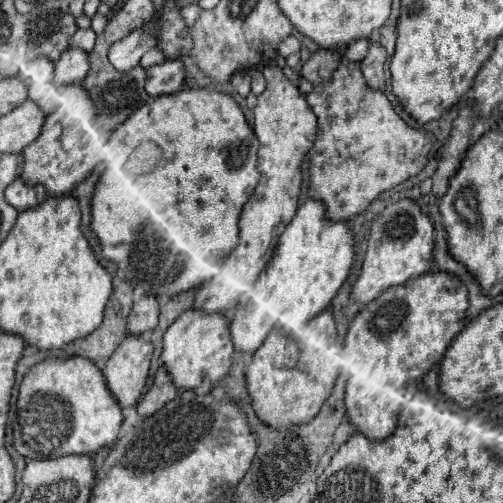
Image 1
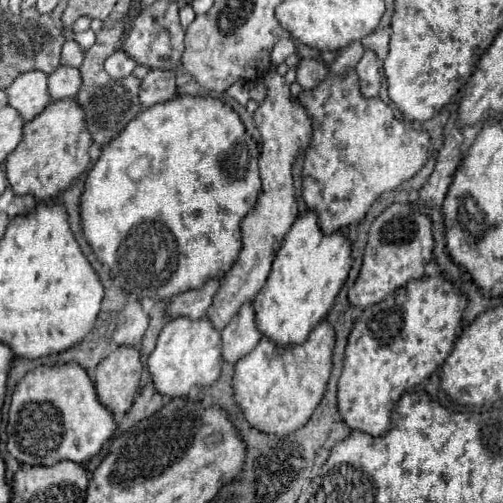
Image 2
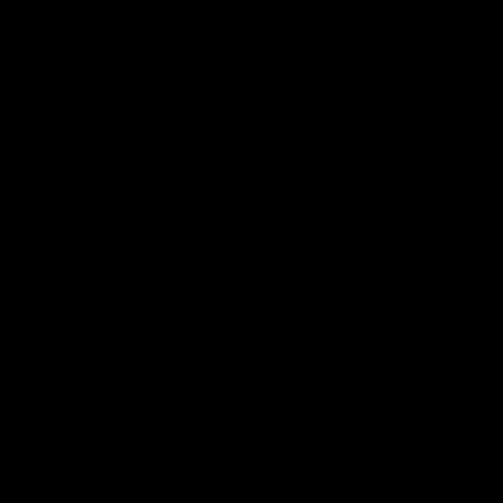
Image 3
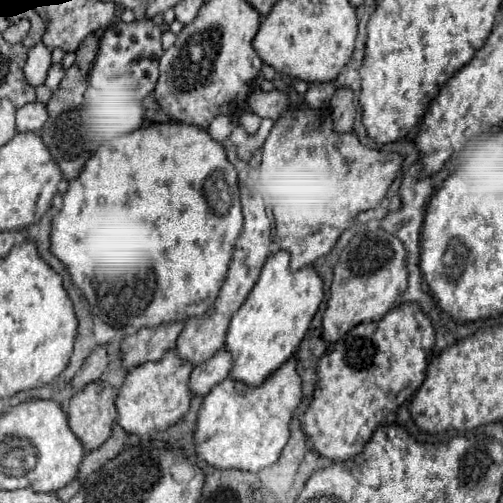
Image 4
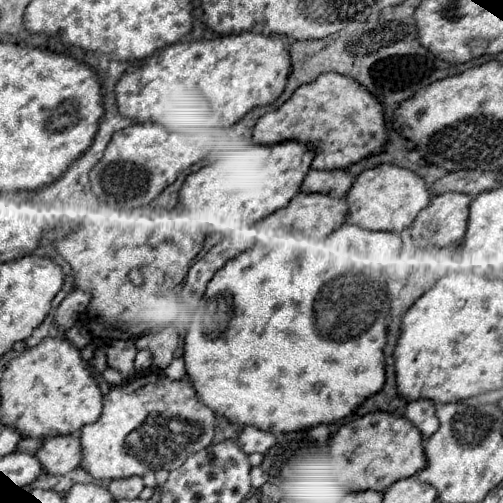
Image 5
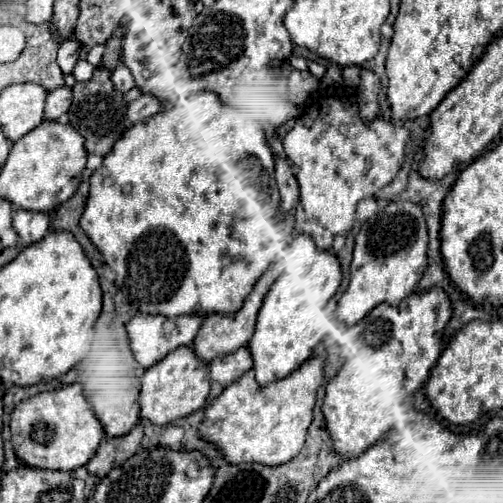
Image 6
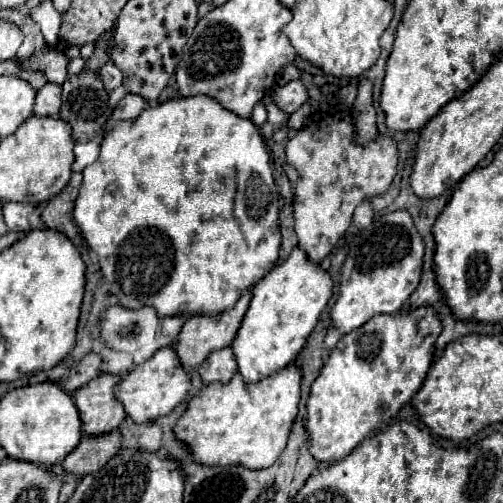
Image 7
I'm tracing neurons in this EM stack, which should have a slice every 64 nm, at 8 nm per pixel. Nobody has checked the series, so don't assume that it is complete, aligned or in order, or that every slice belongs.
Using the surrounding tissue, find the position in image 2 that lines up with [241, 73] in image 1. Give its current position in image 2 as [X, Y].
[237, 79]

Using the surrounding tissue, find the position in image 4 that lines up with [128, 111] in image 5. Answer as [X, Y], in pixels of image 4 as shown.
[405, 315]

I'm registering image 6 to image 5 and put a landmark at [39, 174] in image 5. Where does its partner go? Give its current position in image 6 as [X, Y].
[467, 186]

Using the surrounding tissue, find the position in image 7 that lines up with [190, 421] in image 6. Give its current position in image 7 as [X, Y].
[176, 415]

